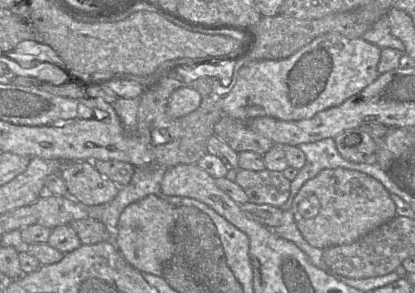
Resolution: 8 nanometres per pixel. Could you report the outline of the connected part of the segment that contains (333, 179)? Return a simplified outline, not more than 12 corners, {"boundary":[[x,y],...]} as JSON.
{"boundary":[[341,167],[291,209],[313,247],[351,244],[397,216],[377,179]]}

